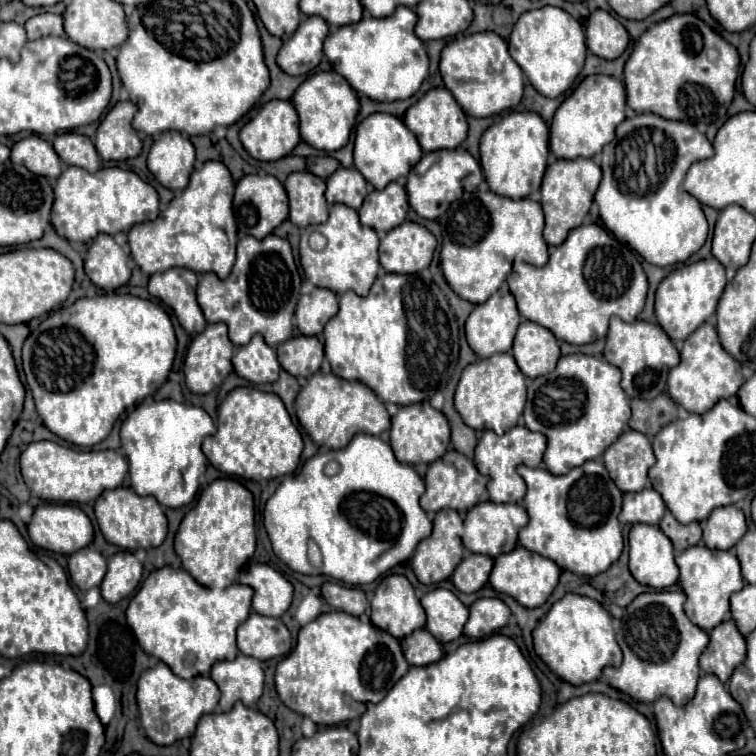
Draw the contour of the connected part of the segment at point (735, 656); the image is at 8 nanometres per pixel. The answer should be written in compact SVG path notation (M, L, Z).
M724 621L710 631L710 643L700 657L704 673L718 675L720 681L728 681L734 667L746 657L746 639L734 627L734 621Z

